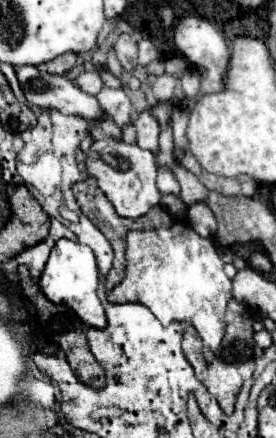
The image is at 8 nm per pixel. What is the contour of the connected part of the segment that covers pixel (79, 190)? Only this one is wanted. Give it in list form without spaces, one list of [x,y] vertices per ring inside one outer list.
[[[86,178],[82,182],[72,184],[72,192],[74,192],[74,198],[78,200],[78,206],[82,208],[82,212],[92,220],[92,224],[108,238],[108,242],[114,248],[114,264],[104,280],[104,286],[110,292],[124,278],[124,268],[126,268],[124,236],[126,236],[126,232],[132,230],[134,224],[140,228],[146,228],[146,224],[140,220],[118,216],[114,206],[110,204],[110,200],[100,192],[94,178]]]

